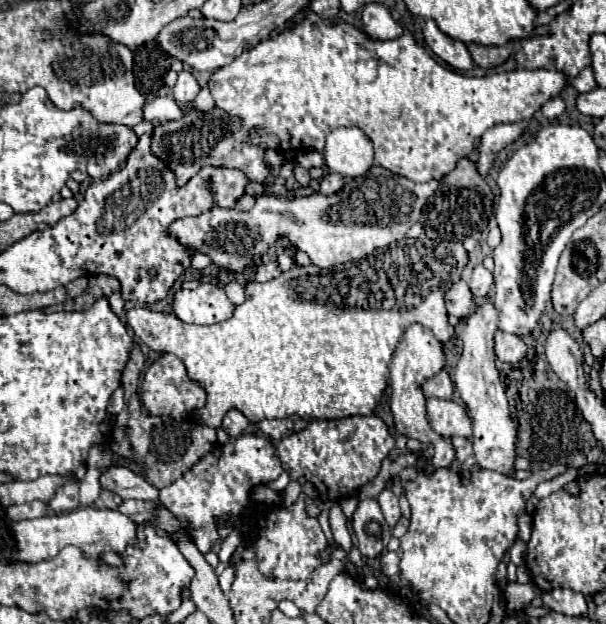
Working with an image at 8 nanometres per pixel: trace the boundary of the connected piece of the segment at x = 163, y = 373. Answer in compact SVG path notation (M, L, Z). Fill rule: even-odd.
M160 354L160 358L146 370L144 380L140 384L140 398L148 414L152 416L168 416L172 420L194 420L194 410L202 408L206 404L206 392L204 388L194 382L182 364L182 360L174 354Z

